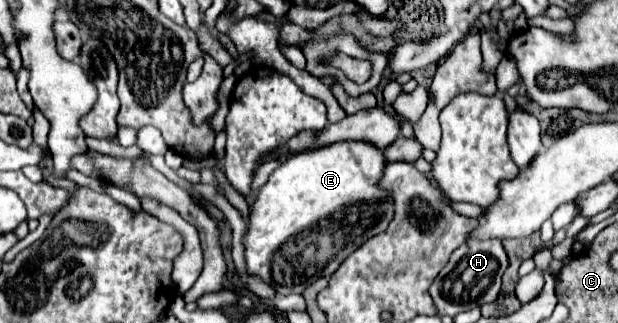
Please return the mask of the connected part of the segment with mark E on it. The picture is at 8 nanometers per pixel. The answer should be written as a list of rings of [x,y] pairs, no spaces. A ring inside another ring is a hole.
[[[341,142],[329,148],[303,152],[273,170],[267,184],[257,192],[249,210],[247,234],[243,238],[247,274],[263,278],[277,294],[301,294],[311,282],[333,274],[341,262],[365,240],[383,232],[393,218],[393,202],[383,188],[377,188],[385,170],[383,152],[365,142]]]

